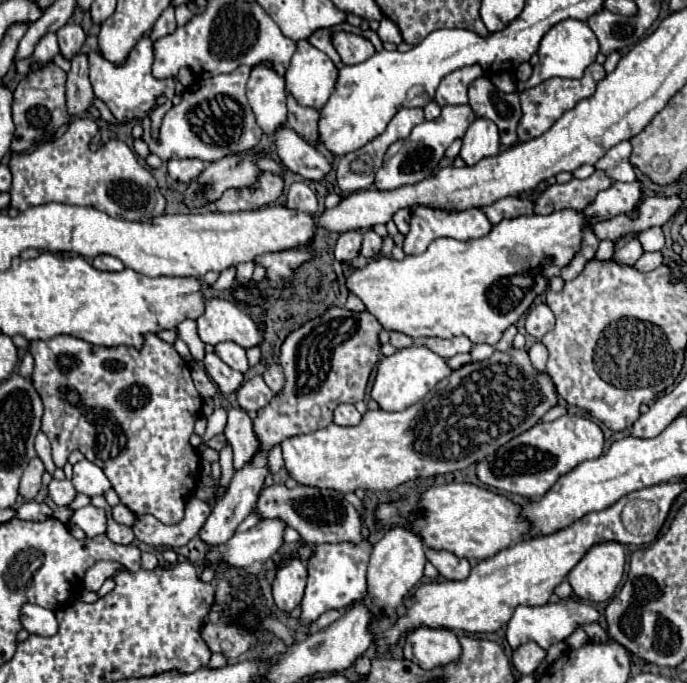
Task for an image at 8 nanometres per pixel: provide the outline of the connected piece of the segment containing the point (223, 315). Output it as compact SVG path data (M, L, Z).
M208 298L206 312L196 324L202 342L212 346L230 340L248 350L264 342L264 330L258 322L248 312L222 298Z

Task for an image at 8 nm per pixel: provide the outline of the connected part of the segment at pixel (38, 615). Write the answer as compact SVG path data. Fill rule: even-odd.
M26 604L20 612L20 620L22 620L22 626L30 634L54 636L58 632L56 614L48 608L42 608L42 606L36 606L36 604Z

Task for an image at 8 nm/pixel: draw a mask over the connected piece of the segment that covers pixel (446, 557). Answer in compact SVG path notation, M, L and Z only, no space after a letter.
M428 550L426 558L438 568L438 572L446 578L446 580L466 580L466 576L470 576L470 562L466 558L456 560L454 554L450 552L436 552L436 550Z

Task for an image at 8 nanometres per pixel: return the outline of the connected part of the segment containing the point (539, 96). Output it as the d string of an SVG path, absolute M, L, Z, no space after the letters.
M594 62L594 64L588 66L588 70L584 72L584 76L580 80L550 78L550 80L544 80L542 84L538 84L534 88L528 88L528 90L520 92L522 118L520 118L520 124L518 124L518 140L526 142L526 140L532 140L532 138L544 134L562 116L562 112L566 112L566 108L574 108L574 104L578 104L578 100L584 100L586 96L592 96L598 80L602 80L604 76L606 76L604 68L598 62Z

